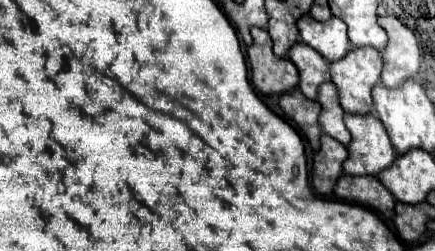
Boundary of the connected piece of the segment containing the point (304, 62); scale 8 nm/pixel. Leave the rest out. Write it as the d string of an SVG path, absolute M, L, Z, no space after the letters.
M295 42L289 48L287 56L299 70L299 90L307 98L315 100L319 84L323 84L325 80L331 80L329 62L317 50L313 50L303 42Z

